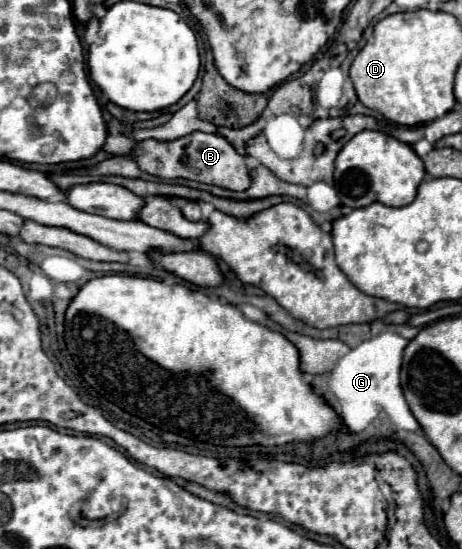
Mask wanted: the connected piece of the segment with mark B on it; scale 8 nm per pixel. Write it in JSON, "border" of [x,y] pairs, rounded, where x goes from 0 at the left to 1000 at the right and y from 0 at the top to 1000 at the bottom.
{"border":[[[422,239],[422,242],[409,242],[379,257],[314,253],[288,268],[284,286],[305,304],[305,311],[353,322],[353,326],[396,322],[396,326],[413,326],[413,330],[431,330],[431,333],[487,341],[500,348],[530,348],[543,337],[539,304],[530,297],[530,279],[513,275],[478,246],[465,246],[465,242]]]}

